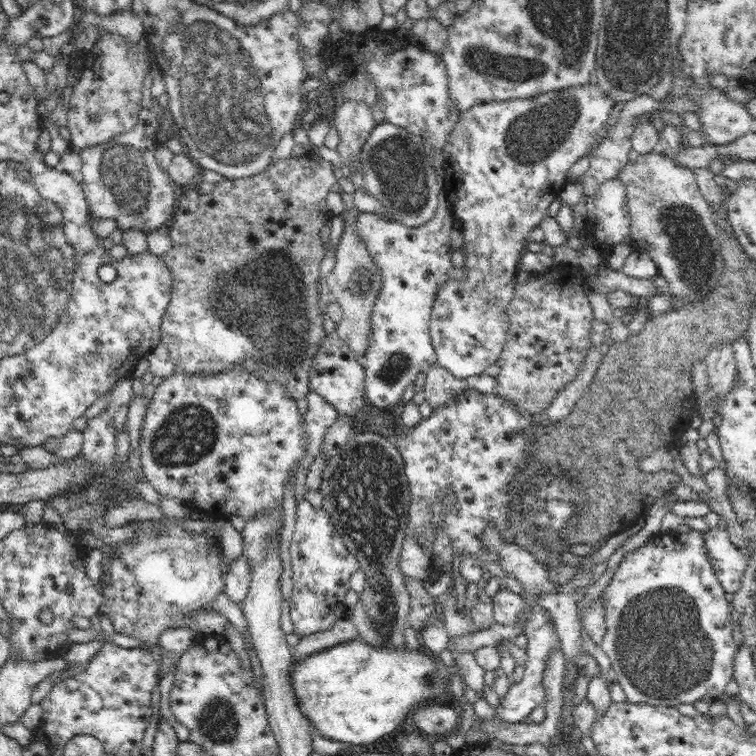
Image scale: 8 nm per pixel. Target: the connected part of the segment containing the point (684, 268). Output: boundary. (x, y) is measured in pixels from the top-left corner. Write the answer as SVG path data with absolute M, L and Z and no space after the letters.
M655 149L639 156L633 163L626 164L618 177L626 187L632 245L646 252L658 266L657 274L668 282L665 293L671 298L684 298L685 304L700 302L700 299L712 294L718 288L724 270L724 259L717 237L718 229L713 221L714 210L700 192L694 170L674 163L673 159L661 149Z

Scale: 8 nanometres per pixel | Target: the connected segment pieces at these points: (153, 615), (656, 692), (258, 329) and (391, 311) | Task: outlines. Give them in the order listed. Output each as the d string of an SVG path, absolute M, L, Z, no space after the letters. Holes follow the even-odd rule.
M167 520L169 522L169 528L167 532L163 532L161 534L161 530L159 530L159 521L150 521L152 524L153 522L156 522L156 525L153 526L153 528L149 528L146 525L143 526L142 534L140 534L136 538L129 538L129 541L126 543L118 543L115 547L117 547L117 554L114 556L114 558L110 560L106 560L106 555L104 555L104 564L103 564L103 571L104 574L105 571L110 573L110 580L111 584L106 585L104 584L104 580L101 580L99 582L96 582L96 587L104 593L104 606L100 608L100 613L107 615L108 617L112 618L113 626L116 630L116 633L121 633L127 636L130 636L134 639L140 640L148 645L154 645L157 646L158 644L158 636L164 632L164 630L167 630L168 628L182 628L182 625L184 625L184 618L192 616L194 612L196 611L208 611L210 609L210 603L217 598L217 596L223 592L225 587L225 581L224 578L222 578L222 563L223 563L223 554L220 551L220 545L218 542L214 543L208 543L208 539L204 537L203 532L200 533L187 533L186 530L183 530L180 527L173 526L173 522L176 520Z
M690 530L688 534L655 534L645 546L628 552L612 581L604 588L606 638L602 660L615 671L618 681L632 704L642 702L655 707L693 704L707 696L725 699L726 684L733 679L734 654L737 646L730 623L731 603L720 585L706 550L704 533Z
M308 151L300 157L290 156L287 160L270 165L267 170L258 175L240 177L236 180L223 177L216 183L214 192L210 194L202 194L196 187L190 187L185 190L183 196L179 196L174 216L168 224L171 247L161 255L172 273L172 296L170 296L168 309L162 316L161 342L169 350L170 358L175 363L176 374L209 376L228 372L234 366L242 364L244 370L256 378L261 378L268 383L277 382L283 386L286 394L294 400L307 396L310 391L310 366L318 356L318 346L322 344L322 336L326 336L322 326L322 304L318 304L320 263L325 256L324 242L320 239L320 228L332 216L326 203L326 196L331 194L330 188L337 183L334 167L330 160L324 160L318 154ZM242 314L246 314L246 320L244 320L246 326L242 326L242 320L240 320Z
M444 192L439 196L436 214L422 226L408 228L370 212L360 212L358 216L356 231L366 241L368 253L382 273L382 292L372 313L372 334L362 359L367 402L378 408L396 404L418 373L428 372L437 362L429 328L434 298L450 279L448 270L453 267L450 232L454 226L455 219Z

